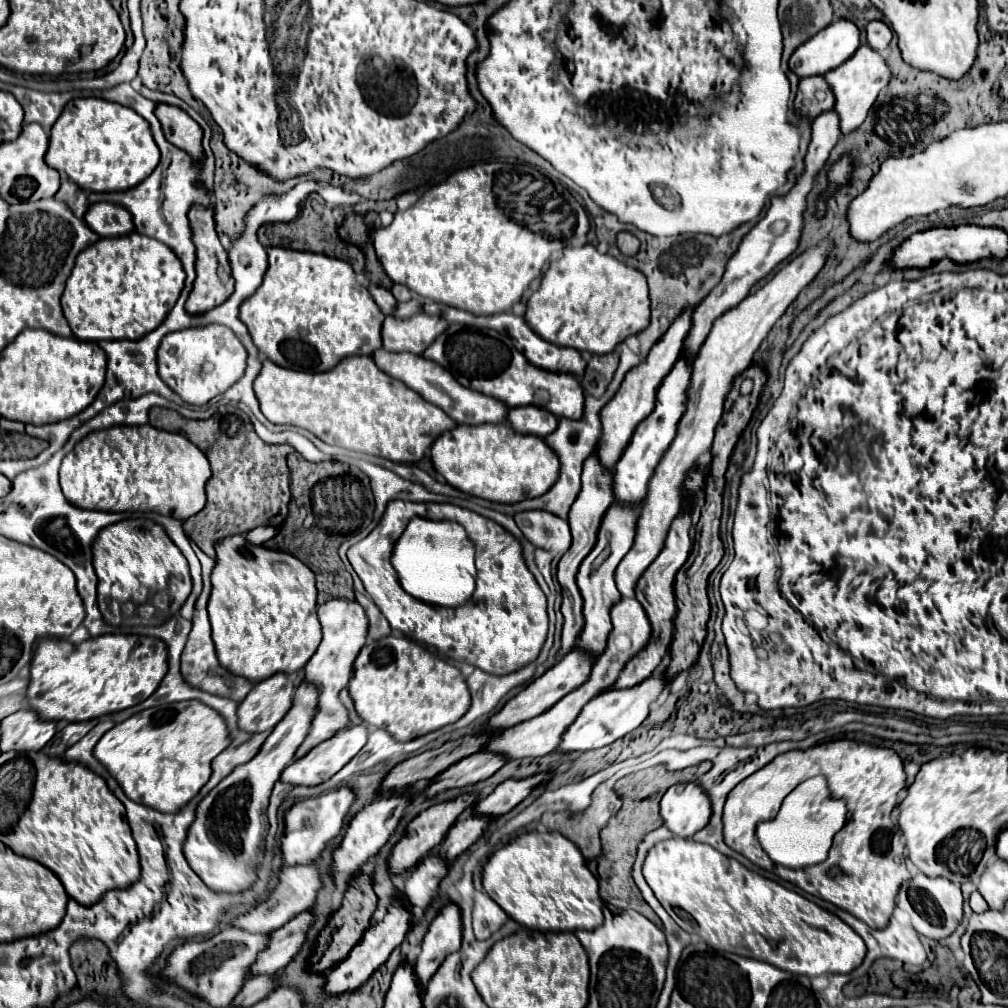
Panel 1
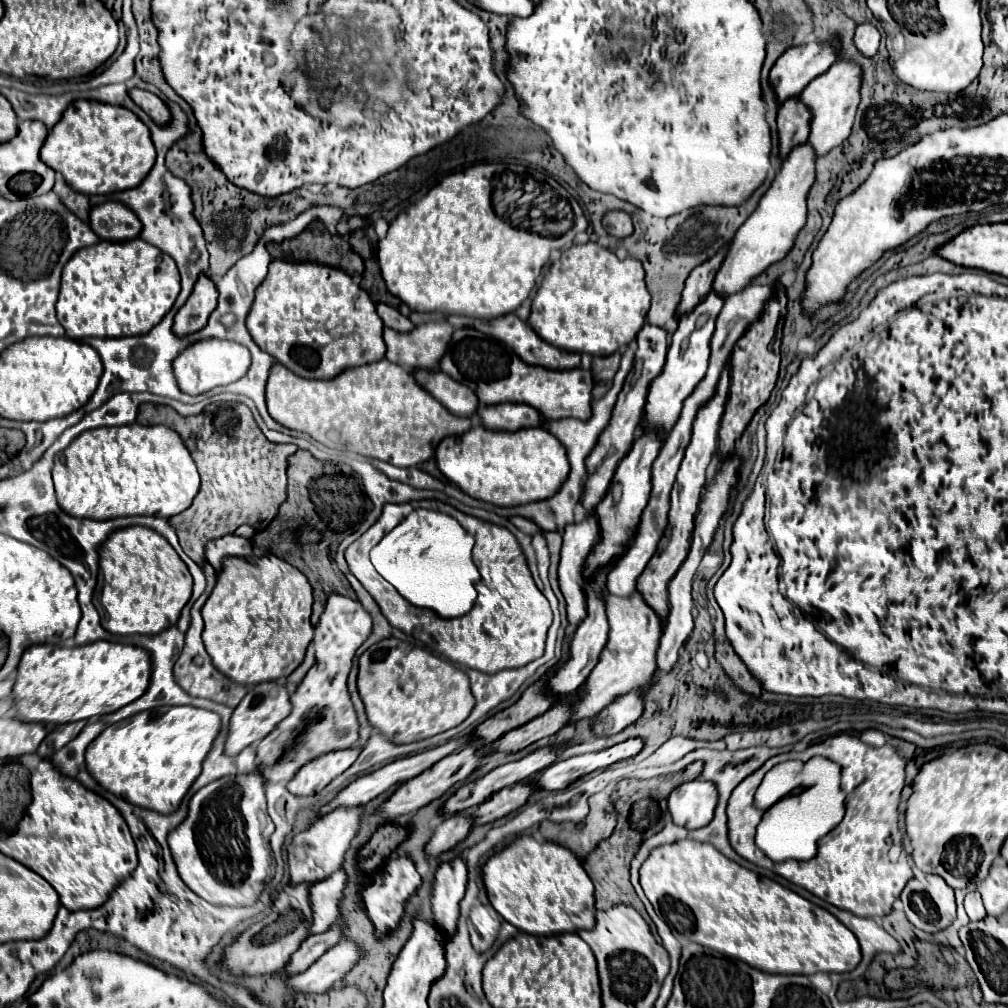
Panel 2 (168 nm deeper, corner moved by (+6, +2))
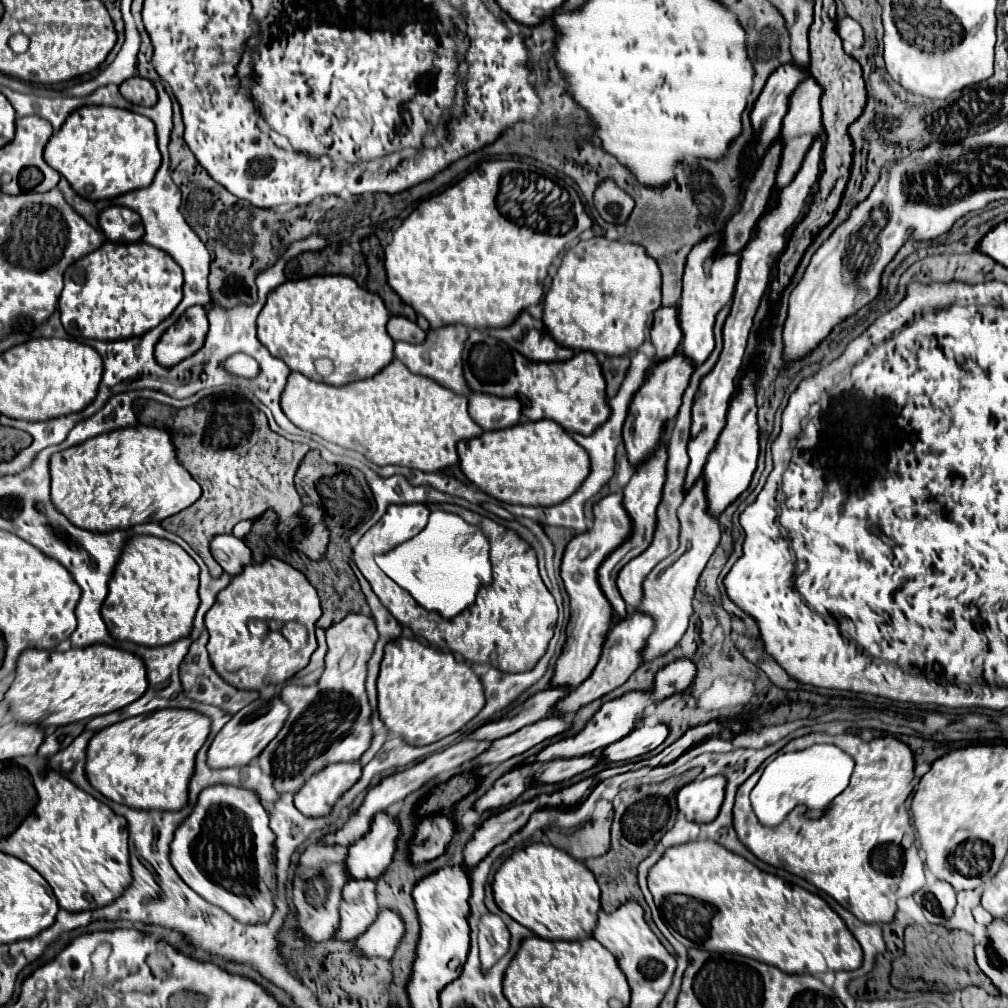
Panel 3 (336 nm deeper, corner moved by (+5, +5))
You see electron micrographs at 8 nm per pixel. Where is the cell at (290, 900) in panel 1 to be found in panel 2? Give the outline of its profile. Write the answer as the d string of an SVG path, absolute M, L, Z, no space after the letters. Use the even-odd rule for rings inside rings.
M358 804L358 806L350 806L350 808L336 808L330 814L324 814L310 830L294 836L294 840L288 848L290 880L294 884L324 880L326 876L330 876L332 872L336 872L342 866L344 854L360 830L364 806L366 804Z

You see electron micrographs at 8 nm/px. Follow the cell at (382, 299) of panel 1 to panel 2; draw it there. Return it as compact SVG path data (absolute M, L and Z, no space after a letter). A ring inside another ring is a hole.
M378 304L378 316L382 318L384 326L392 328L392 330L398 330L398 332L410 332L410 328L414 326L404 314L400 314L396 308L390 308L386 304Z

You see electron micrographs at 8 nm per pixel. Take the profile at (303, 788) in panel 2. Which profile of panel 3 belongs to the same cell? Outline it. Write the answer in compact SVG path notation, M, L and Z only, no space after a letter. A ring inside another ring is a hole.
M331 763L315 773L293 797L295 807L307 817L327 815L341 793L361 777L361 763Z

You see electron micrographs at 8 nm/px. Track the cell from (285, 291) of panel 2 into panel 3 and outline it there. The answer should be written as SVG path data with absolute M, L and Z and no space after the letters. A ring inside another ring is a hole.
M311 275L295 281L285 281L267 295L267 303L257 317L257 337L269 349L271 355L285 361L291 371L299 371L305 377L329 385L345 385L351 381L373 377L385 365L391 363L393 339L385 325L389 311L383 299L347 275Z

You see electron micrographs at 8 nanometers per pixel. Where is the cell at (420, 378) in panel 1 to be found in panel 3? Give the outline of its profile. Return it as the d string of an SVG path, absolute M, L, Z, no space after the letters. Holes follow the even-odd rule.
M473 393L469 397L469 415L483 429L507 429L519 423L521 403L513 397L485 397L485 393Z

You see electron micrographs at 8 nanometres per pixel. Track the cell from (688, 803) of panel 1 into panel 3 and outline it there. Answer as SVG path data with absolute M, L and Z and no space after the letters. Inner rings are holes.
M715 775L691 781L677 793L677 807L693 823L709 823L717 817L725 799L725 777Z

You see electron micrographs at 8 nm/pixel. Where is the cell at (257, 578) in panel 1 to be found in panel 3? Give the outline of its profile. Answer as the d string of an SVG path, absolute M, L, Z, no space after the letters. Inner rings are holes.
M267 557L263 563L249 563L217 595L217 603L205 615L205 627L209 631L207 651L211 663L217 673L237 689L261 689L283 683L309 663L309 657L317 647L315 621L319 617L321 607L317 591L297 569L273 557Z

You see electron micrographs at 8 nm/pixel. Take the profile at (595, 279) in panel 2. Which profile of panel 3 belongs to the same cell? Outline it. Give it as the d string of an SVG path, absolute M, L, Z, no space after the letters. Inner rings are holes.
M593 237L589 241L579 241L565 253L561 267L557 269L557 275L553 277L545 295L543 321L549 333L553 333L553 339L573 351L627 355L645 341L645 329L649 327L657 307L661 307L661 271L657 263L645 253L645 249L635 243Z

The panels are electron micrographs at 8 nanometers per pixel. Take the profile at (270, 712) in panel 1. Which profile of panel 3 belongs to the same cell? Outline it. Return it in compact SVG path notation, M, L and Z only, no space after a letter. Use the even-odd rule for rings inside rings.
M273 695L271 699L259 697L251 701L249 705L245 705L245 709L241 709L241 713L233 715L231 721L217 733L207 753L207 765L221 769L221 767L241 767L251 763L253 757L257 757L261 749L265 749L265 745L281 731L281 725L285 723L287 715L289 707L281 701L279 695Z

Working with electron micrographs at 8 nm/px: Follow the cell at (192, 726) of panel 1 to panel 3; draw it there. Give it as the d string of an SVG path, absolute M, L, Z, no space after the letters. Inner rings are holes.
M161 709L113 723L97 731L87 745L89 783L115 803L137 809L177 811L187 805L195 755L207 741L209 717L193 709Z

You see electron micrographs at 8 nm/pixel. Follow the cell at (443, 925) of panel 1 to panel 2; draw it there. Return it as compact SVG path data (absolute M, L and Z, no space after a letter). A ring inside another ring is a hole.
M456 856L454 860L442 862L438 866L432 896L432 914L434 920L448 932L448 936L452 936L456 930L458 902L462 900L466 886L468 886L468 866L464 856Z

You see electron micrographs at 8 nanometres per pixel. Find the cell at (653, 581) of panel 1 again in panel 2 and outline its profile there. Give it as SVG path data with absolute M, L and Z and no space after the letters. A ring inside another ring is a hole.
M728 364L722 370L722 376L718 380L718 388L712 396L712 400L708 400L700 410L698 416L694 418L694 426L692 426L692 438L690 444L686 448L682 466L678 470L678 478L674 482L674 488L670 492L670 516L668 516L668 528L664 532L664 538L658 544L656 554L652 556L652 560L648 562L646 570L642 572L642 576L638 578L638 590L644 596L644 600L662 616L668 616L668 582L670 578L676 574L676 570L680 568L680 564L686 560L688 556L688 548L690 548L690 536L694 530L694 514L698 512L698 502L700 502L700 492L702 486L706 484L706 470L716 454L716 446L718 446L718 428L720 428L720 418L724 412L724 404L728 398L728 384L730 384L730 376L728 376Z

